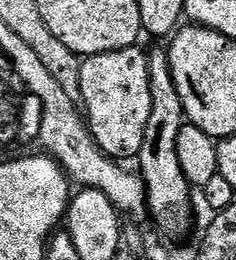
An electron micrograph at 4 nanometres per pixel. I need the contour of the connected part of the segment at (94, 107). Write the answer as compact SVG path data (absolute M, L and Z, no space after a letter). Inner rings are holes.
M139 46L127 47L121 51L114 53L102 53L101 55L89 55L80 64L80 72L82 73L82 97L84 98L82 104L83 114L86 116L87 128L92 132L92 136L96 141L97 146L104 151L107 156L117 161L125 161L131 157L139 156L142 149L142 141L146 137L146 125L150 121L150 109L152 108L152 94L150 93L150 77L148 76L148 55L145 52L140 52Z

